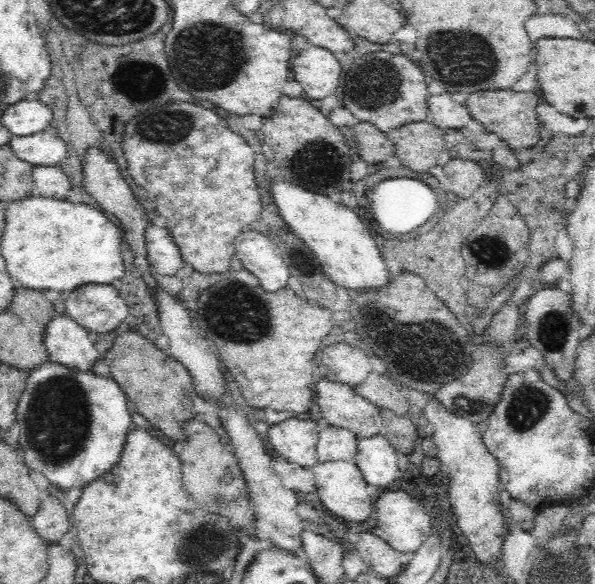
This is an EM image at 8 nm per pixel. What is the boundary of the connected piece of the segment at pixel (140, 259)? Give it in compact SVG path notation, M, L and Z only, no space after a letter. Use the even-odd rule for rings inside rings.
M90 145L90 147L84 151L84 159L81 160L81 163L81 185L83 185L85 191L88 191L89 199L96 201L95 204L98 209L102 212L112 213L120 222L120 226L125 231L125 239L128 240L129 247L135 254L134 263L141 270L145 282L148 283L149 290L154 295L157 283L151 275L152 267L150 267L149 261L147 260L147 248L145 243L145 231L150 221L148 221L148 215L144 213L144 207L140 205L136 197L132 194L132 189L130 189L130 185L124 180L124 176L122 176L120 168L116 165L114 158L108 155L103 147Z

